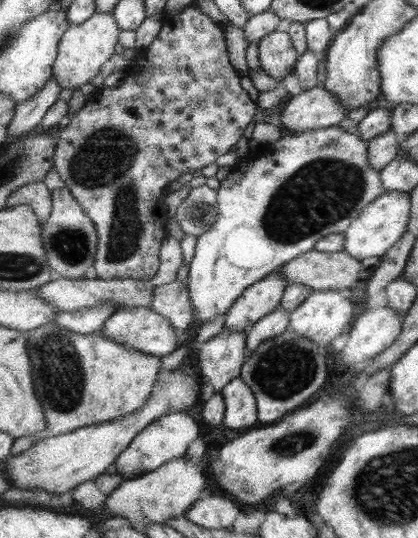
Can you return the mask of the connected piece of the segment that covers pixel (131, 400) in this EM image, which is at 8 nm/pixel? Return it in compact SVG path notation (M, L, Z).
M50 322L26 335L32 389L44 412L46 438L132 416L146 404L159 378L160 358L120 345L100 331L84 335Z

